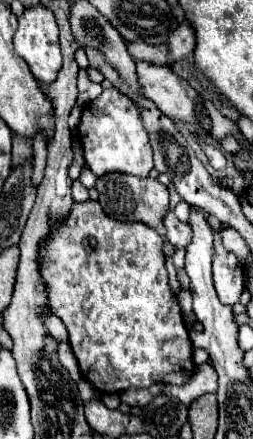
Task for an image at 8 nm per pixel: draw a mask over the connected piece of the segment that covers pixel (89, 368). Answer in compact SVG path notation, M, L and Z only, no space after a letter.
M87 200L87 202L73 202L73 210L69 212L69 218L65 218L65 226L61 226L61 230L57 230L57 234L53 234L53 242L49 242L49 244L45 242L45 246L41 246L41 254L37 258L37 264L41 266L41 278L45 278L47 306L67 326L69 344L71 344L73 354L79 362L81 376L87 378L97 390L119 392L119 390L127 390L127 388L147 388L151 384L177 384L177 386L181 386L191 378L191 374L195 370L195 364L191 360L193 346L189 340L189 332L185 328L177 298L173 298L173 292L169 290L169 284L167 284L165 254L163 254L165 242L167 242L167 238L157 234L157 230L153 230L151 226L145 226L143 222L117 222L101 210L99 202Z

